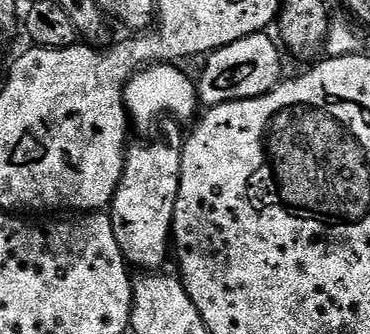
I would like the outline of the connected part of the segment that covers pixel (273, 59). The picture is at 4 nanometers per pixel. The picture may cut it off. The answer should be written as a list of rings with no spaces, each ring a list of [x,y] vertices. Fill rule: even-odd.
[[[267,32],[250,34],[206,55],[204,62],[207,63],[203,66],[203,75],[197,78],[199,101],[204,107],[210,108],[226,102],[256,98],[268,94],[274,86],[279,85],[284,77],[283,58],[279,55],[280,47],[276,39],[274,37],[271,39],[269,35]]]

